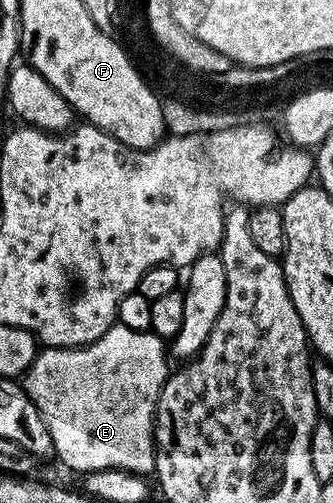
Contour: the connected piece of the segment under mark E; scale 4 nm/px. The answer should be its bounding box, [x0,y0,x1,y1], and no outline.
[24,322,168,474]

